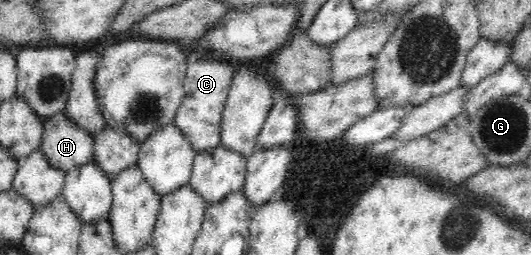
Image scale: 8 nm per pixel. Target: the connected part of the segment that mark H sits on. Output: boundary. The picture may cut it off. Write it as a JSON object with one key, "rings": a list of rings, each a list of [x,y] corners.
{"rings":[[[64,112],[46,118],[43,123],[39,149],[54,168],[67,172],[93,160],[94,137],[77,128]]]}

